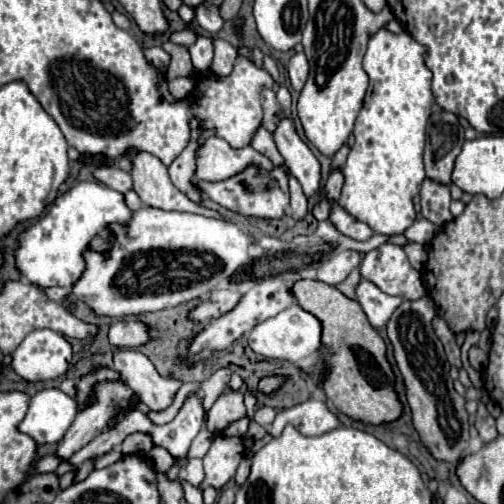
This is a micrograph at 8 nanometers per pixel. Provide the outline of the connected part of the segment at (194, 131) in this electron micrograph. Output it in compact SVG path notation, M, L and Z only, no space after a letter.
M192 118L189 126L191 128L191 140L189 146L177 156L177 160L169 166L169 176L171 176L171 182L185 194L189 196L195 204L201 202L201 190L197 188L197 184L193 182L195 180L195 150L197 150L197 138L202 134L199 130L199 120Z

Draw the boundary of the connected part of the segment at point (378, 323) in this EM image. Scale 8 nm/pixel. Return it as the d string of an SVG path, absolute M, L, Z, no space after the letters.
M361 280L357 286L357 302L361 304L363 312L367 314L371 326L381 332L385 330L389 316L399 308L403 298L389 296L385 292L381 292L373 282Z

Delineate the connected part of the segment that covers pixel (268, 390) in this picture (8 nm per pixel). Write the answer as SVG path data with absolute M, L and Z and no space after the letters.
M265 376L257 384L257 392L261 392L261 394L273 394L275 390L279 390L283 386L285 380L287 380L287 376Z

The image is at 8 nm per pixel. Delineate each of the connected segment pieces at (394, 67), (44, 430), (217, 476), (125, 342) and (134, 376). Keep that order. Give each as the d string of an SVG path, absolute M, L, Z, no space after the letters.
M385 26L379 28L375 34L369 36L367 52L363 58L363 70L369 76L369 92L365 96L361 114L355 122L353 130L353 146L349 152L349 158L343 166L343 192L339 198L339 206L355 216L357 220L369 224L375 234L403 234L413 222L415 222L415 208L413 208L413 196L419 194L419 186L425 180L423 170L423 146L425 146L425 128L427 120L431 116L431 104L435 102L433 90L431 90L431 78L433 74L425 66L425 46L417 44L413 36L407 32L393 34Z
M59 388L41 390L31 398L29 412L19 430L29 434L37 444L55 444L65 436L77 410L77 400Z
M241 418L213 438L211 448L203 458L205 478L201 482L201 488L213 486L215 490L221 490L235 476L239 462L247 454L247 446L245 446L247 426L249 420Z
M119 320L119 322L113 322L109 328L109 342L115 348L131 348L131 346L145 344L147 340L149 340L149 332L141 322Z
M115 350L113 352L113 370L133 388L143 404L151 410L165 410L171 406L177 390L181 388L179 380L169 380L157 374L151 360L133 350Z

